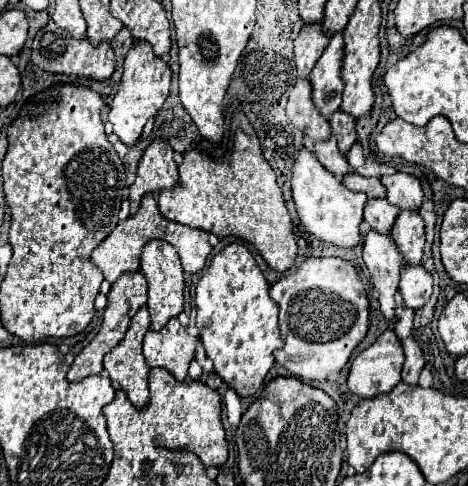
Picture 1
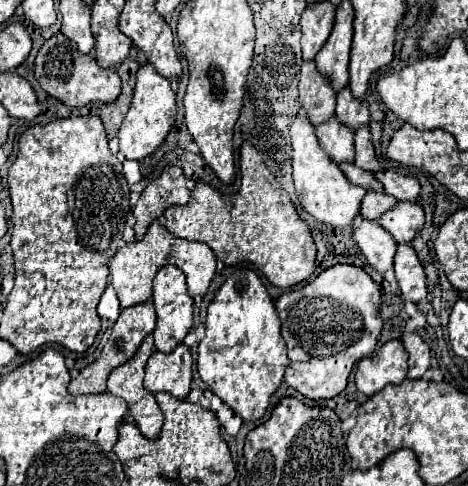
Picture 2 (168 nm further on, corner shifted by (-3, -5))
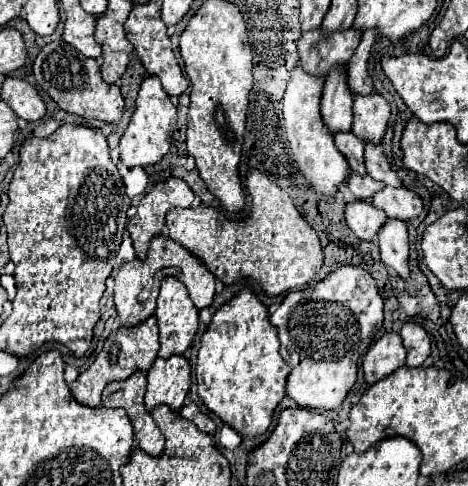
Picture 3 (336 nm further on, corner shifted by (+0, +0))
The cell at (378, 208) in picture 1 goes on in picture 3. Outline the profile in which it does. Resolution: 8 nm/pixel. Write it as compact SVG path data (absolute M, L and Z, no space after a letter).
M351 173L347 187L349 187L349 191L351 191L359 201L369 201L377 191L381 191L381 189L385 187L385 183L375 181L375 179L371 179L369 175L361 177L361 175L357 175L357 173Z

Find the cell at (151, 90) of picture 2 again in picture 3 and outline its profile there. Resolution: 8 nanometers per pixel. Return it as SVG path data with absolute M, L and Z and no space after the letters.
M147 75L141 83L131 121L119 143L123 165L125 167L135 167L135 165L145 167L145 165L157 163L171 147L171 133L175 131L175 123L177 123L177 107L171 103L171 97L165 93L159 77Z

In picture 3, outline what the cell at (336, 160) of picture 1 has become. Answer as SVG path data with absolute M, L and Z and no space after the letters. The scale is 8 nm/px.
M333 69L333 73L327 77L321 97L321 117L325 127L337 135L341 131L351 131L353 121L353 93L349 93L349 87L345 85L345 71Z

